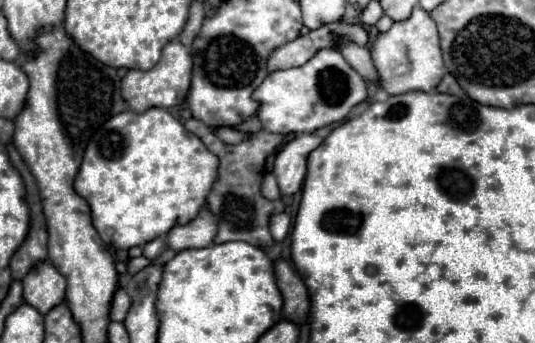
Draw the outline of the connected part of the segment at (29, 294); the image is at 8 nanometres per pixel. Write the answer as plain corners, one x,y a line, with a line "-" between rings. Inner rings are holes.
39,262
23,278
23,298
29,306
47,314
51,308
65,300
65,278
51,262

